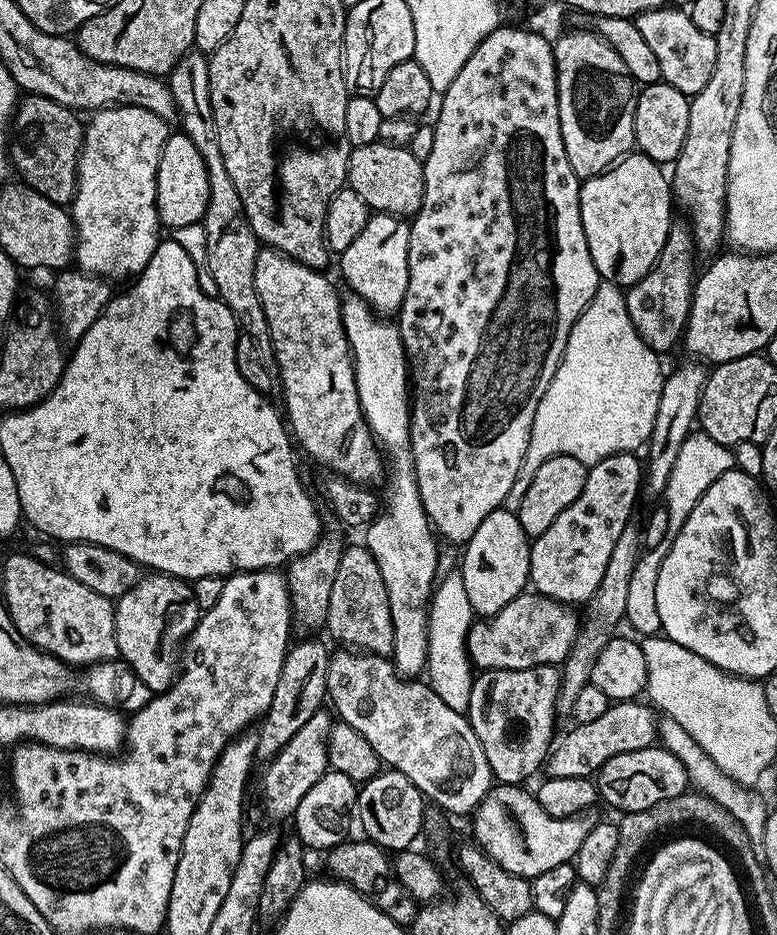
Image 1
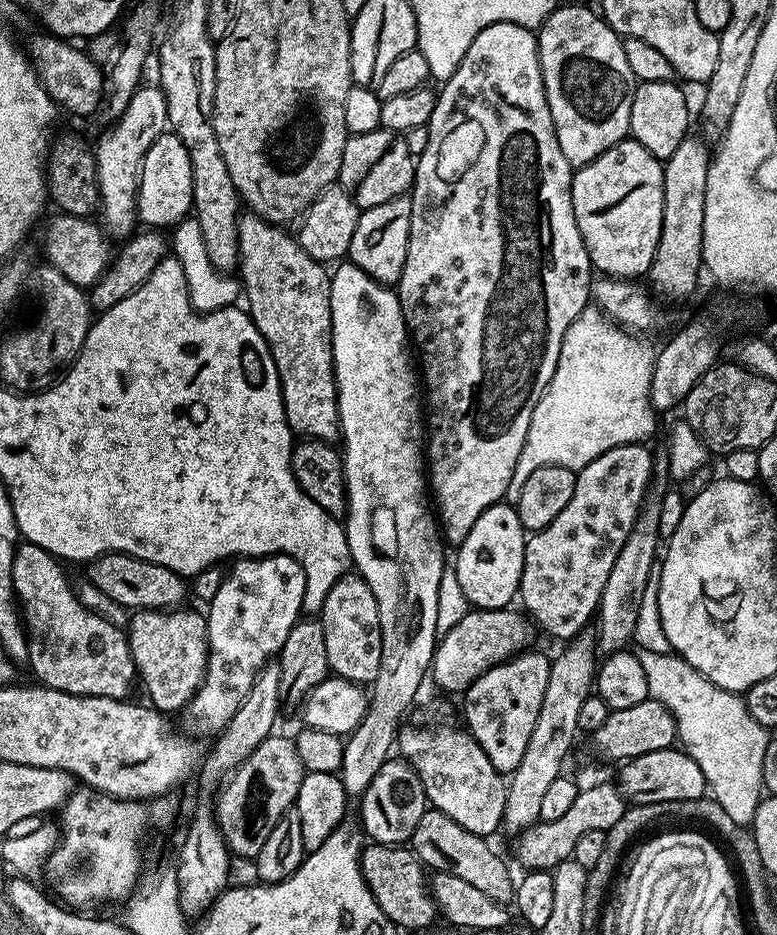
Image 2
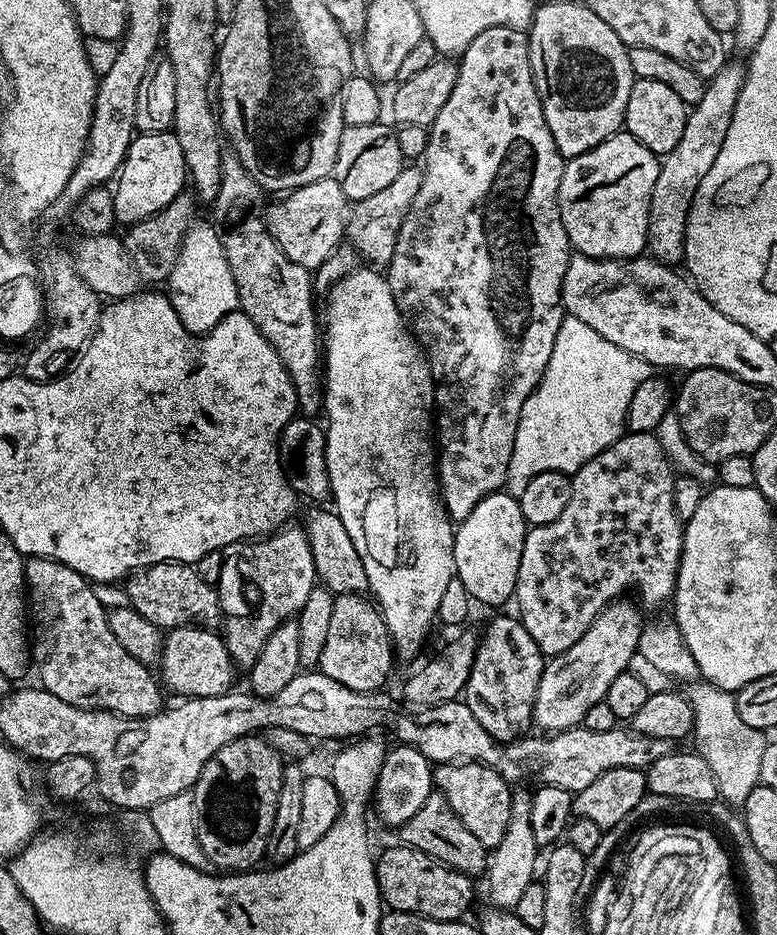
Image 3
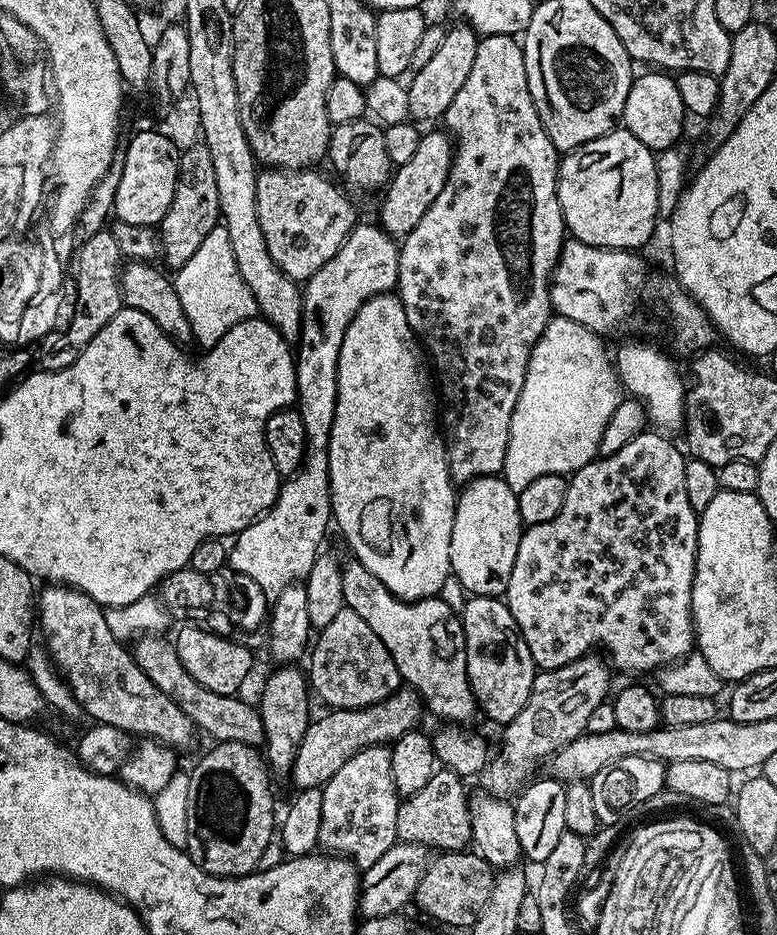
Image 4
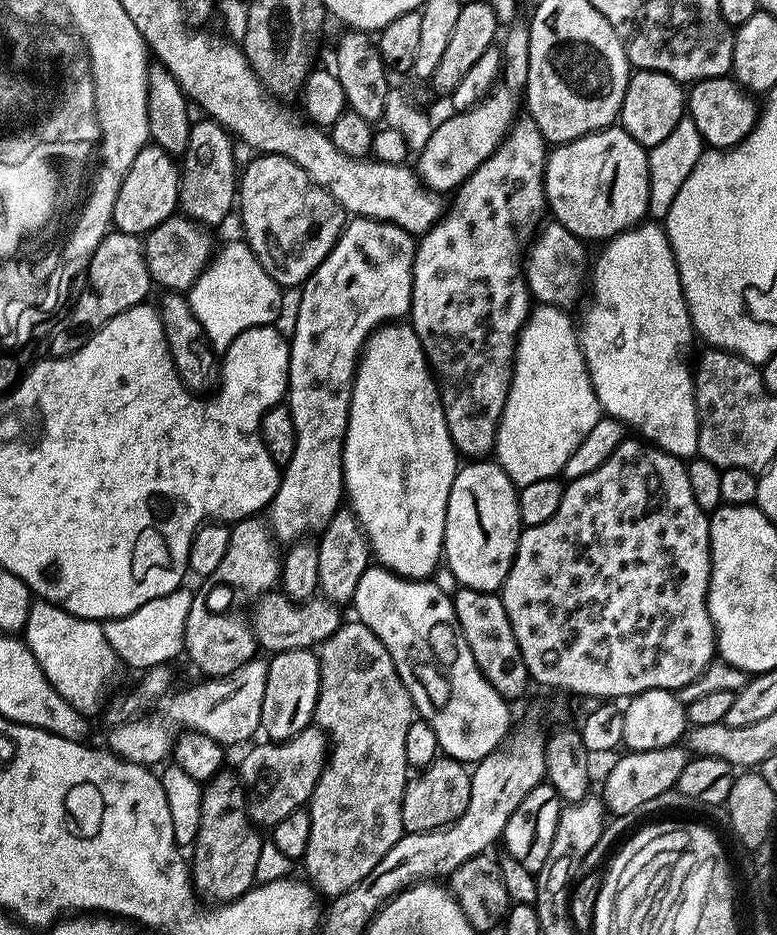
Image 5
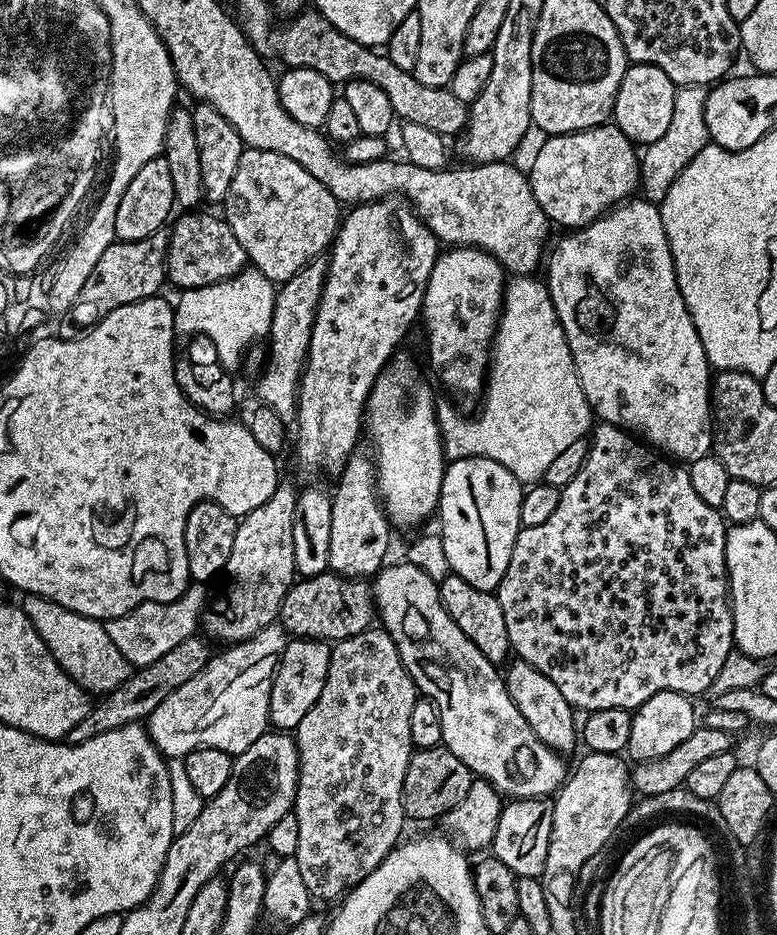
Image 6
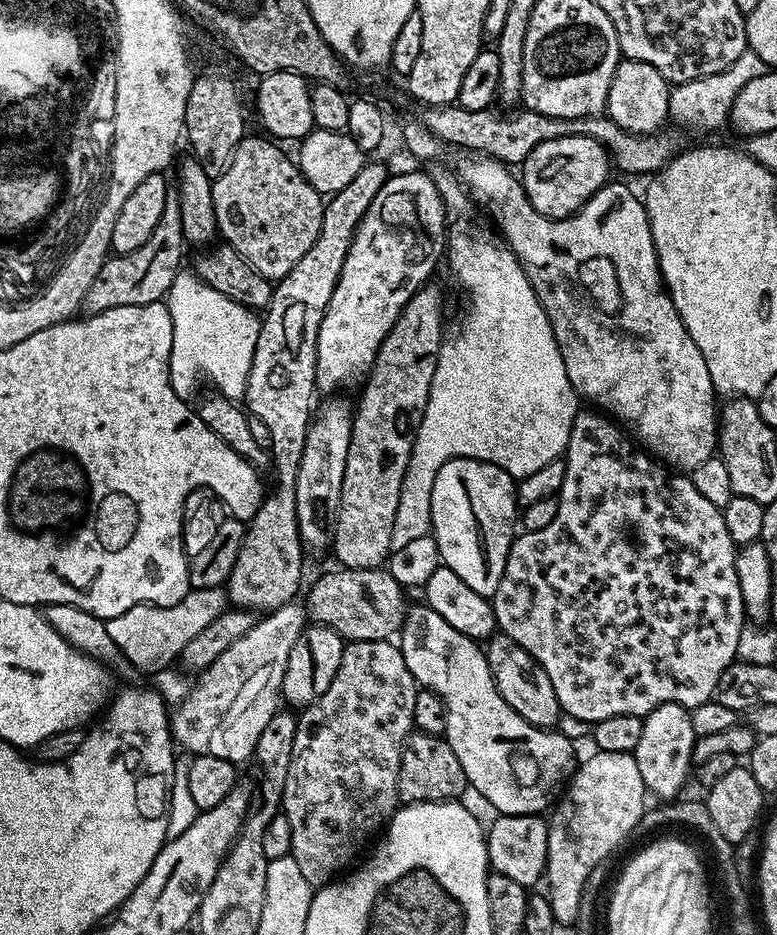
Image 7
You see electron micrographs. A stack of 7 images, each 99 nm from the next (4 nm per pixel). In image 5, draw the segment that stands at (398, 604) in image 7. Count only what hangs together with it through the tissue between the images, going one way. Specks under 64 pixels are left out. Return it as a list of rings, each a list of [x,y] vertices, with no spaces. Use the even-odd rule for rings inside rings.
[[[280,590],[264,592],[254,601],[250,623],[252,633],[255,634],[257,647],[268,654],[276,655],[286,650],[312,648],[324,642],[330,634],[340,628],[342,617],[339,605],[326,600],[321,596],[312,597],[309,600],[292,601]]]

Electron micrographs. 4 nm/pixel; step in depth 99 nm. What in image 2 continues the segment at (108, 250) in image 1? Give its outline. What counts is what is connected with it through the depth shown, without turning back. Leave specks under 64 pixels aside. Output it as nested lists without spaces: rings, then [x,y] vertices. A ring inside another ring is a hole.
[[[159,86],[137,88],[126,110],[122,115],[115,117],[113,124],[116,125],[94,144],[98,220],[109,237],[128,238],[133,235],[138,224],[136,186],[144,155],[146,150],[150,150],[150,146],[168,128],[168,111],[164,91]]]

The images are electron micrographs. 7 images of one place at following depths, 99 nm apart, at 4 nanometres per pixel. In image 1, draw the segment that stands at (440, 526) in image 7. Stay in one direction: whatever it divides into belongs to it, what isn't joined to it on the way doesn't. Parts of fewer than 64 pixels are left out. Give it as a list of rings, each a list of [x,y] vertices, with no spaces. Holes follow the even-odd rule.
[[[502,506],[492,512],[474,530],[474,534],[463,545],[464,565],[458,571],[466,582],[466,595],[477,617],[487,618],[498,614],[506,602],[510,602],[529,587],[530,537],[524,533],[517,513],[508,512]]]

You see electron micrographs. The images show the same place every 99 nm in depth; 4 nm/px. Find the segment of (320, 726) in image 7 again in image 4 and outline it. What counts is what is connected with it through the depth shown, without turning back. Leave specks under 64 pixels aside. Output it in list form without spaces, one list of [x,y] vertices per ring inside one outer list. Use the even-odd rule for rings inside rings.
[[[347,607],[338,610],[330,626],[319,629],[307,664],[306,675],[311,691],[315,695],[317,692],[332,710],[369,708],[391,696],[402,684],[400,672],[390,658],[390,650],[382,646],[382,638],[370,630],[370,622],[366,622],[366,618],[354,614],[354,610]],[[391,747],[364,748],[358,754],[354,754],[354,758],[350,758],[342,766],[342,770],[338,770],[338,774],[331,776],[322,788],[324,797],[322,798],[319,847],[325,853],[350,858],[360,870],[374,866],[374,862],[378,862],[378,858],[382,858],[382,854],[386,854],[386,850],[390,850],[398,842],[396,831],[402,798],[394,786],[394,778],[390,770],[391,757]]]

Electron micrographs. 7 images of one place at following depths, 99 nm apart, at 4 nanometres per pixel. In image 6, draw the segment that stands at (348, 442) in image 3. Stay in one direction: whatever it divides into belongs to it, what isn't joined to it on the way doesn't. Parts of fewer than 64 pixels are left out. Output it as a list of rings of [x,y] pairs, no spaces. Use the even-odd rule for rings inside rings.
[[[400,359],[389,360],[374,382],[368,395],[364,424],[367,439],[368,436],[372,439],[376,491],[389,525],[408,528],[422,523],[439,509],[446,457],[436,420],[437,397],[432,397],[431,390],[420,381],[415,362]]]

